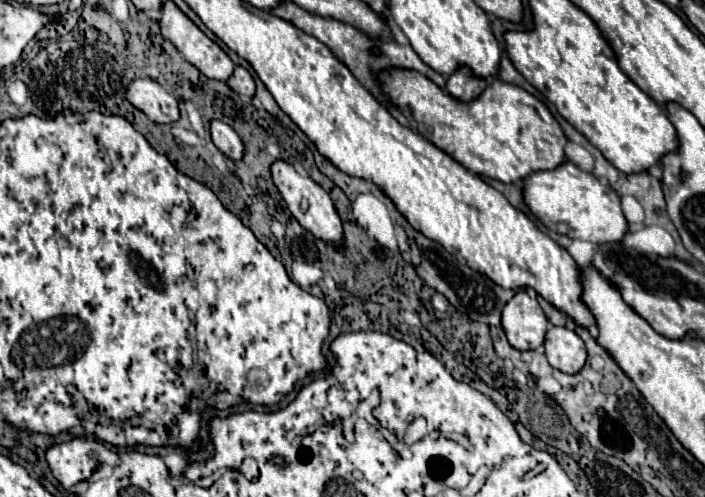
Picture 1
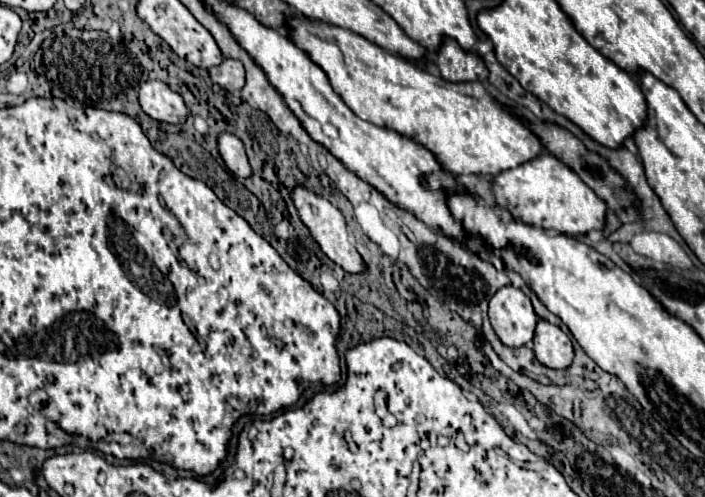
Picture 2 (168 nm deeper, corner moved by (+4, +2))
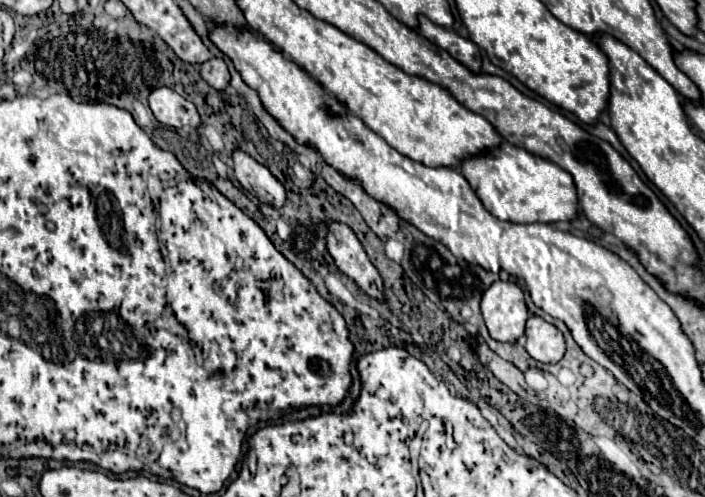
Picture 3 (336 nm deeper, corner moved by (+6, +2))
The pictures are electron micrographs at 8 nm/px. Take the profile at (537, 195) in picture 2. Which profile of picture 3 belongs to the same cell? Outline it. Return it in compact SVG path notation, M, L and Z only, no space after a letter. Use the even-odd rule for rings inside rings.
M504 142L498 150L464 160L460 172L478 194L486 210L500 220L520 224L552 224L572 222L572 218L578 216L580 202L572 176L554 162L548 162L546 158L540 158L520 146Z

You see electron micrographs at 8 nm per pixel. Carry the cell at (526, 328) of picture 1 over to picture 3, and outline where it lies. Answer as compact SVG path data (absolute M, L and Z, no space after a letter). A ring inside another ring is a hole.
M494 282L482 296L482 316L498 342L518 342L524 336L528 308L524 292L514 282Z

